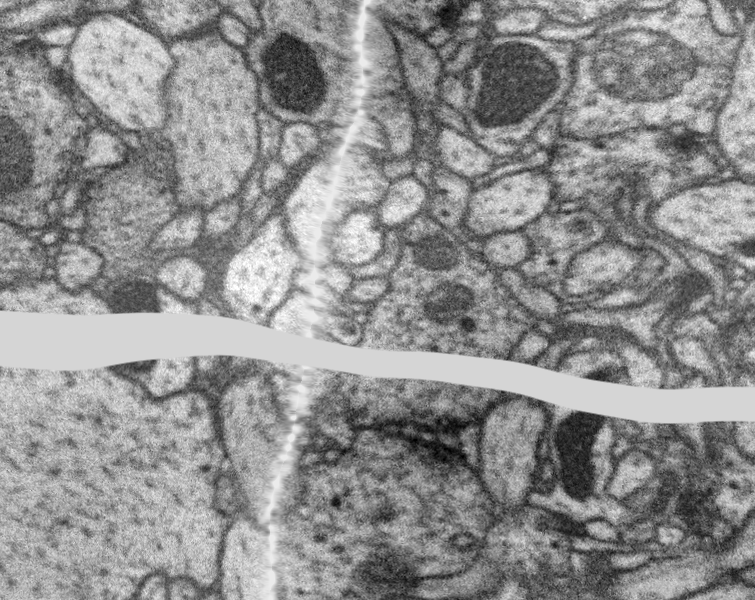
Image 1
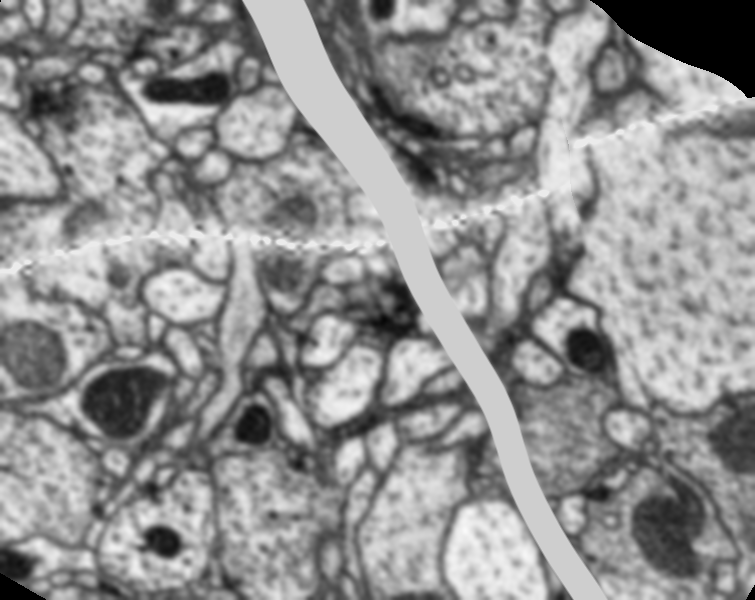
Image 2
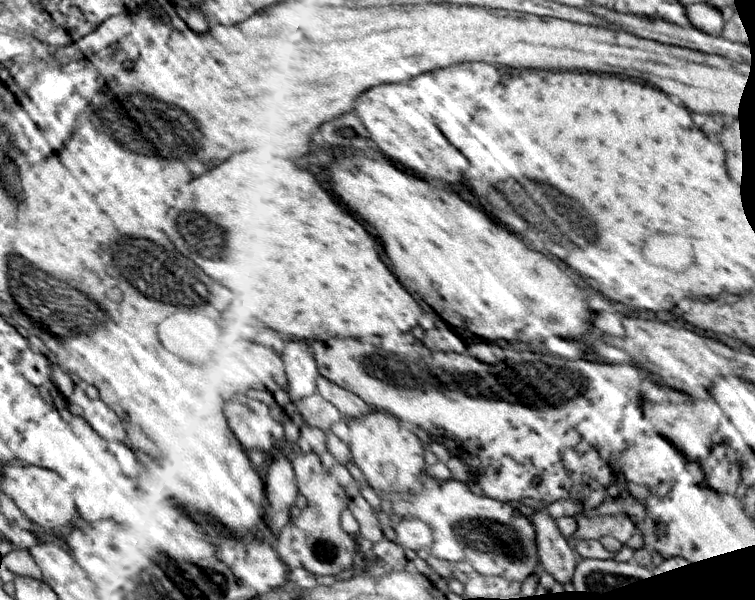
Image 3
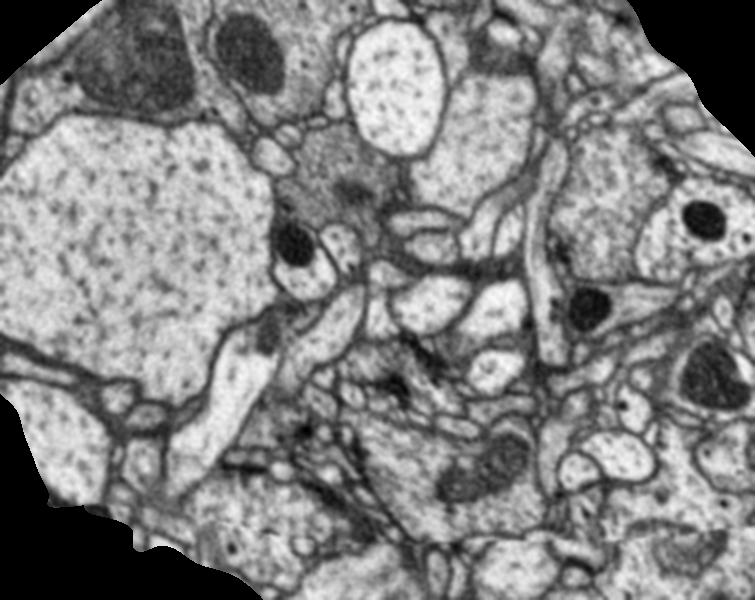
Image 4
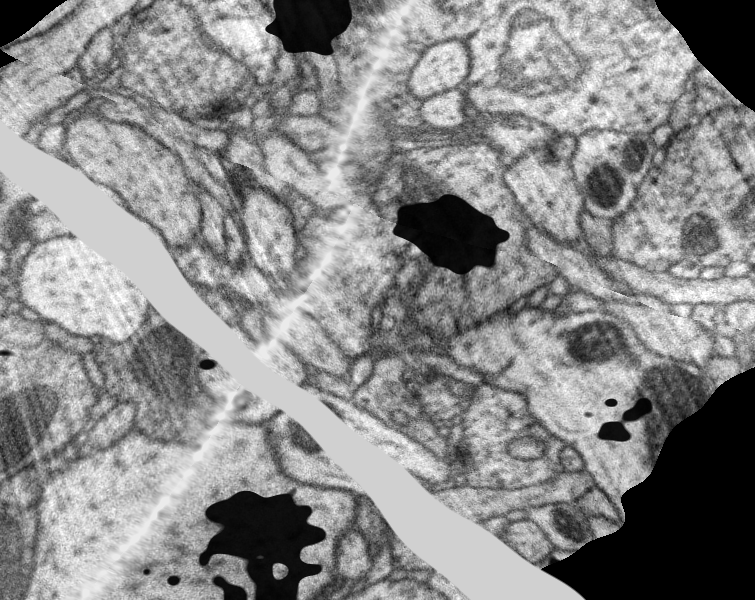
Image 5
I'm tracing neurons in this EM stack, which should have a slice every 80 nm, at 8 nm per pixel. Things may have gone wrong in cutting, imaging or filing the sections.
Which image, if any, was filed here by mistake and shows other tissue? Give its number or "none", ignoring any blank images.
3

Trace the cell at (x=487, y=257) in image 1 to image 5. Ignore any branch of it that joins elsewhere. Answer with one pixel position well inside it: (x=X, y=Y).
(x=443, y=111)

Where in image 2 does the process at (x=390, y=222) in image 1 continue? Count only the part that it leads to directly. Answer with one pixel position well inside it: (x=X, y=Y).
(x=263, y=354)

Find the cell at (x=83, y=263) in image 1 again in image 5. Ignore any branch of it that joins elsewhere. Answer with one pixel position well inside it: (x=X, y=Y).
(x=107, y=431)

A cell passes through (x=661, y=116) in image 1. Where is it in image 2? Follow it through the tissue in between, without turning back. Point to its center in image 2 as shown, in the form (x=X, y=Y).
(x=16, y=344)

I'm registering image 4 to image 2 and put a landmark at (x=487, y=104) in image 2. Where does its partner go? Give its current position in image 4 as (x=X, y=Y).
(x=260, y=504)

